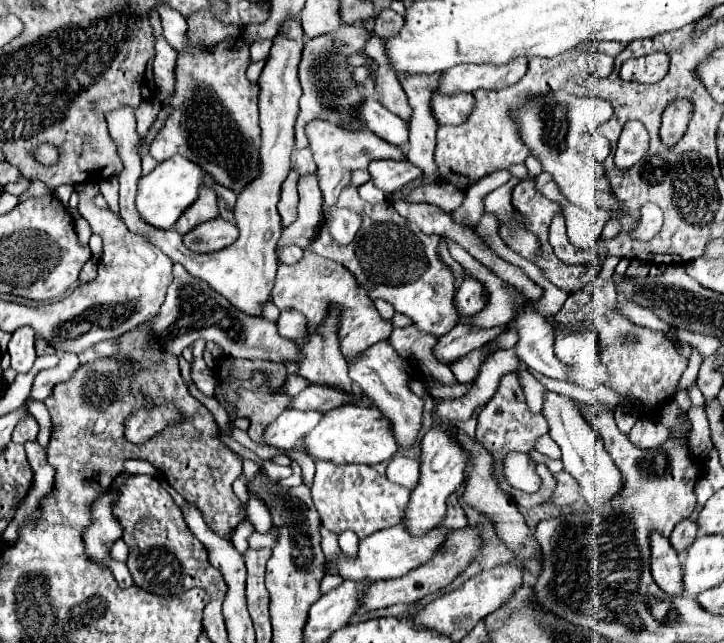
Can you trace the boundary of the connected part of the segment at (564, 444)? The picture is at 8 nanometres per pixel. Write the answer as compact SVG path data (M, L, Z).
M548 391L546 403L544 403L544 415L548 417L548 423L550 423L550 437L562 449L564 469L580 483L582 497L586 501L608 501L608 499L612 499L622 489L620 471L616 469L614 461L606 453L604 445L600 441L600 435L584 421L584 417L580 417L574 401L570 397Z

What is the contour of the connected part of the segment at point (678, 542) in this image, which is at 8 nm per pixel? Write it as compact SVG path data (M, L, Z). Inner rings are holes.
M684 519L684 521L680 521L680 523L674 527L674 531L672 531L672 535L670 535L670 545L672 545L672 547L678 551L678 555L680 555L684 549L688 549L688 545L692 545L692 541L696 539L696 533L698 533L696 521Z

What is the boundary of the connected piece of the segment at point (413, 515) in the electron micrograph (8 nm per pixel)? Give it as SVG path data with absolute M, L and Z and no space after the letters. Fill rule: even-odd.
M504 349L494 353L494 357L490 357L478 377L472 381L470 389L466 395L456 397L456 399L442 399L434 411L434 423L430 427L430 431L422 437L420 441L420 485L416 485L416 489L410 493L410 503L408 509L404 511L404 523L406 527L420 535L426 533L428 529L436 527L442 523L442 519L446 517L446 499L458 491L458 487L464 483L464 469L468 465L468 451L462 447L462 443L452 435L452 429L458 427L458 423L468 421L478 407L486 405L498 391L500 385L500 377L510 373L510 371L518 371L518 357L514 355L514 349Z

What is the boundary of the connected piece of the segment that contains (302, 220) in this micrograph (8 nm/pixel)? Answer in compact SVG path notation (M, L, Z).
M316 175L304 177L298 183L298 195L300 195L298 219L290 227L282 229L282 237L278 239L276 251L291 244L297 244L304 249L314 239L316 229L322 221L322 209L320 209L322 197L320 197L320 189L316 185Z

